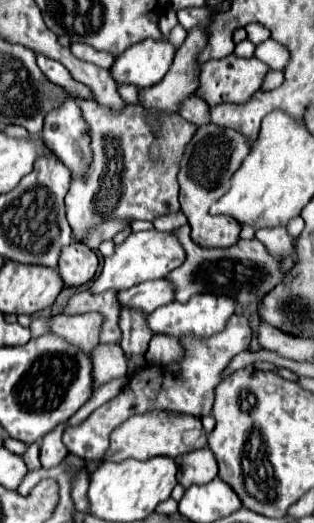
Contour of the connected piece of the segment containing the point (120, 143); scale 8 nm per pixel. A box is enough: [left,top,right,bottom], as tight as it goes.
[65,101,195,241]

